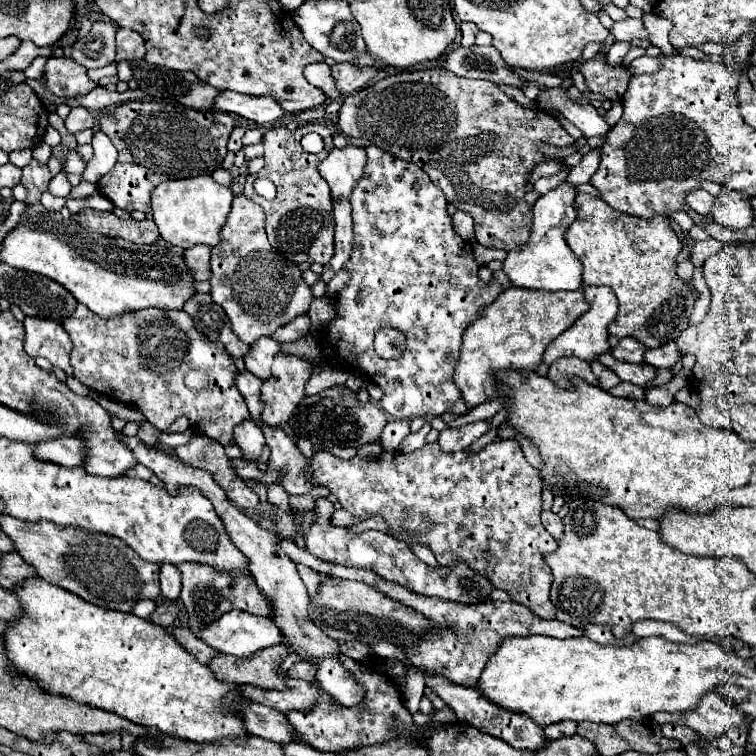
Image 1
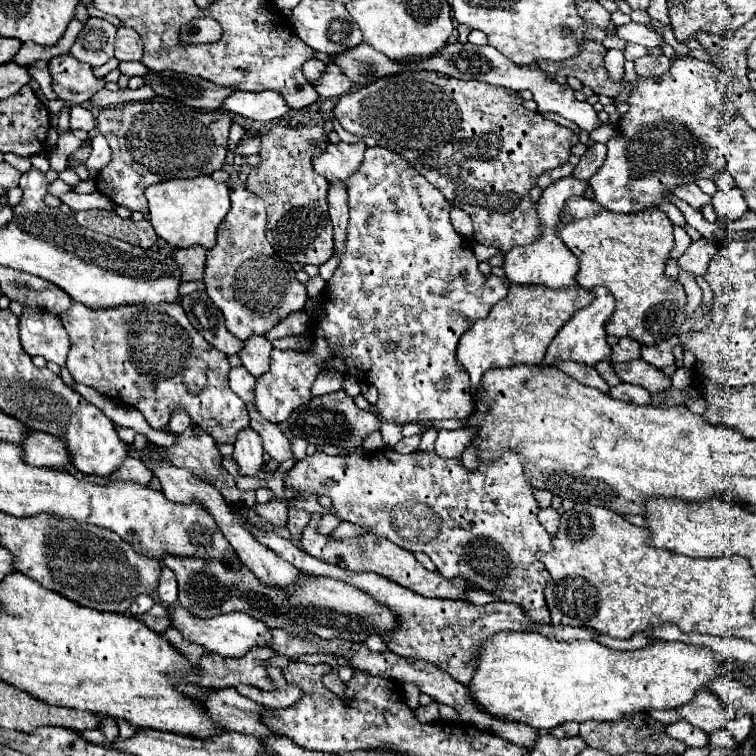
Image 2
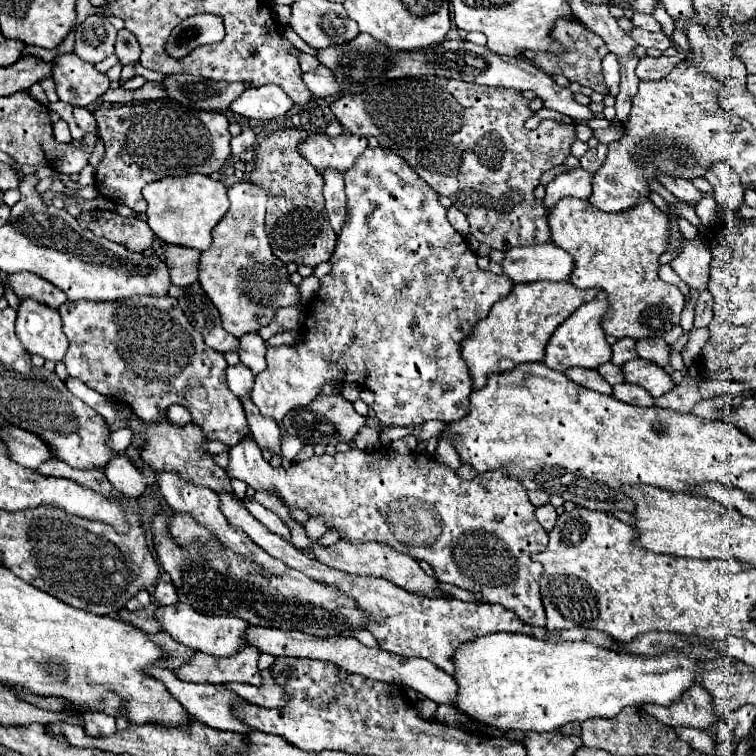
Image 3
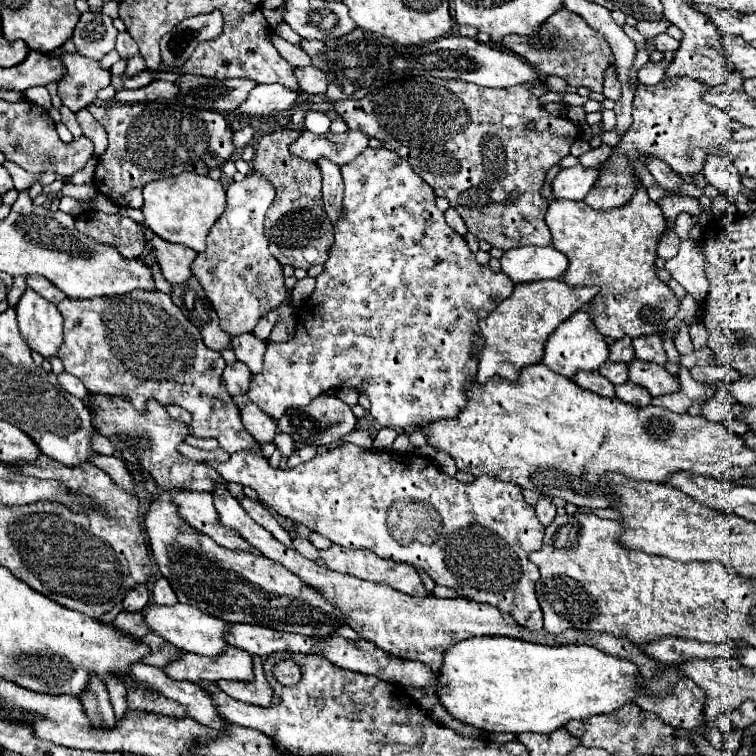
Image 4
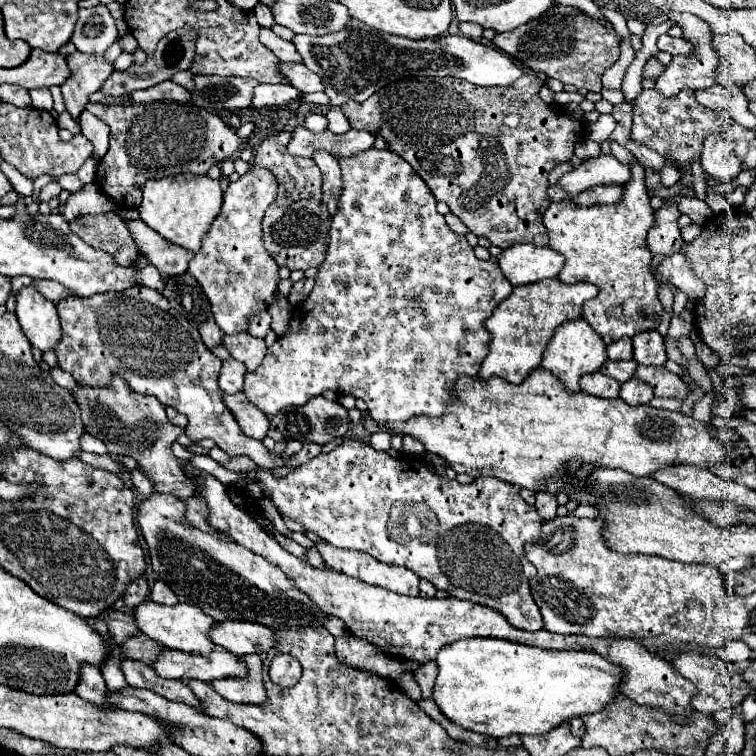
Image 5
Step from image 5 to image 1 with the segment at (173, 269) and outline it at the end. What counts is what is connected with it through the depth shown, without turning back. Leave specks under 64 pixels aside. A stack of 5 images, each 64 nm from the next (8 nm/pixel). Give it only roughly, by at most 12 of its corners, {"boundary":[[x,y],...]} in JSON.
{"boundary":[[204,244],[184,250],[196,280],[208,280],[212,248]]}

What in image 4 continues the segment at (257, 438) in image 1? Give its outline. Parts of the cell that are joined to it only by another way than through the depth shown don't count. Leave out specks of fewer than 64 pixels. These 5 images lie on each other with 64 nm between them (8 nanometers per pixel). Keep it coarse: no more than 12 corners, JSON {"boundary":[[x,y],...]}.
{"boundary":[[340,444],[216,468],[334,544],[542,628],[514,482]]}

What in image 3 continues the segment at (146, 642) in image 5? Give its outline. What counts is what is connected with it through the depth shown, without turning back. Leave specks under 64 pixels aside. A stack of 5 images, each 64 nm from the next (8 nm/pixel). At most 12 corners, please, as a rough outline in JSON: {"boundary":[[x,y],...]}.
{"boundary":[[168,632],[150,636],[164,648],[158,666],[176,670],[196,650],[180,644]]}

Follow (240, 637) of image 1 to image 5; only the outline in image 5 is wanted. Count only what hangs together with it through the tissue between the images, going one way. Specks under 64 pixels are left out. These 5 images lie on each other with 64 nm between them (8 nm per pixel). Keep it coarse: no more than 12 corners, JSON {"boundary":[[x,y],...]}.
{"boundary":[[146,600],[140,632],[170,650],[210,654],[216,622],[188,604]]}

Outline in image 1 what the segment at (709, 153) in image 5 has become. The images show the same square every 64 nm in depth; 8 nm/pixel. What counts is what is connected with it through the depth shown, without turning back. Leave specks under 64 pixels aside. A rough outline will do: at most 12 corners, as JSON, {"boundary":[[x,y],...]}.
{"boundary":[[724,186],[712,208],[728,230],[748,230],[754,212],[740,192]]}

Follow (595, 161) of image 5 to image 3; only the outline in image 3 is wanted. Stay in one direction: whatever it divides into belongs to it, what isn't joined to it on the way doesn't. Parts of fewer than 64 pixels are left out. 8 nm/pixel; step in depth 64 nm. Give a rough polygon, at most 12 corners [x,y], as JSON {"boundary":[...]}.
{"boundary":[[574,168],[546,186],[544,208],[550,214],[564,196],[588,198],[592,174]]}

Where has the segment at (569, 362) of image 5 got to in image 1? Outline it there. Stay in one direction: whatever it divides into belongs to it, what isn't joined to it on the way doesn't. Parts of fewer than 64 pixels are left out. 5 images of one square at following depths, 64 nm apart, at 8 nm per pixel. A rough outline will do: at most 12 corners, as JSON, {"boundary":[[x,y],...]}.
{"boundary":[[586,286],[590,310],[548,350],[544,364],[610,352],[608,326],[618,298],[608,286]]}

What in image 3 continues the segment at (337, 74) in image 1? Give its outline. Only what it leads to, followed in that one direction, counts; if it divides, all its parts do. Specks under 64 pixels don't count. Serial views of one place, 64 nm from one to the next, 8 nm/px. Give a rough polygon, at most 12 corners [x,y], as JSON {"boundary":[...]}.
{"boundary":[[320,66],[302,78],[316,98],[344,92],[332,70]]}

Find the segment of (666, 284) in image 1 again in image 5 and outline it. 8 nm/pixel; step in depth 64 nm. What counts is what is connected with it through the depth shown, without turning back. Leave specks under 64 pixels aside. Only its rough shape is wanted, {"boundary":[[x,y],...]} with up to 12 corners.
{"boundary":[[634,174],[618,204],[544,212],[558,278],[600,288],[582,316],[612,340],[666,312],[646,234],[656,210]]}

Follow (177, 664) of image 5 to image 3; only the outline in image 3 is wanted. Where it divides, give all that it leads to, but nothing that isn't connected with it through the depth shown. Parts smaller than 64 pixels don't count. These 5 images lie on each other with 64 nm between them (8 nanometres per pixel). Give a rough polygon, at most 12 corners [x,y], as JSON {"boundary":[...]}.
{"boundary":[[260,650],[232,658],[196,652],[176,676],[196,684],[262,686]]}

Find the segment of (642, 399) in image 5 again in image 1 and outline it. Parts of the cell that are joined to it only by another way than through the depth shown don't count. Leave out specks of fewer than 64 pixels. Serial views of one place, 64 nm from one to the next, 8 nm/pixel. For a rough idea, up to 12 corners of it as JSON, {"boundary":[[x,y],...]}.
{"boundary":[[630,382],[610,388],[614,396],[644,398],[644,390]]}

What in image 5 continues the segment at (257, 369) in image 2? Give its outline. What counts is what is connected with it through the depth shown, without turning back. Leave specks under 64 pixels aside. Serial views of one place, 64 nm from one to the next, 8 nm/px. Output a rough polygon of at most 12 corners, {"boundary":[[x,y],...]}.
{"boundary":[[250,334],[224,336],[232,358],[254,372],[264,354],[262,338]]}

